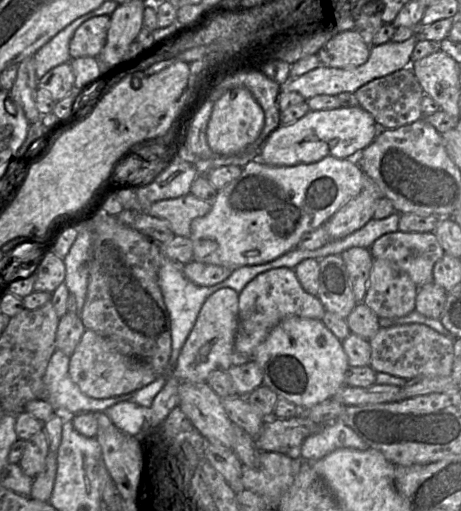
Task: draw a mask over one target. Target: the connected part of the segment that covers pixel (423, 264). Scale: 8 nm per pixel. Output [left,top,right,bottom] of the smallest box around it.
[370,232,445,288]

